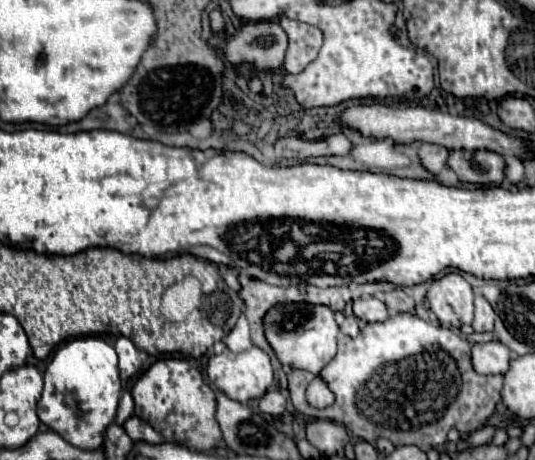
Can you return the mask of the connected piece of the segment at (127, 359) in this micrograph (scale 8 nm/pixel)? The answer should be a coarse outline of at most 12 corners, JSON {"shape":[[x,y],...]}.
{"shape":[[127,337],[115,341],[121,379],[141,371],[137,349]]}

